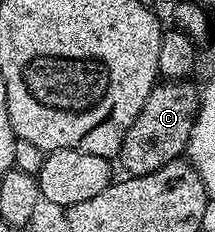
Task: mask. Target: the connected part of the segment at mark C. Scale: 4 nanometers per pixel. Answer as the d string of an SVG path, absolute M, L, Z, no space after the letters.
M162 81L148 93L144 109L140 109L136 121L132 121L116 156L127 176L156 173L156 169L168 165L173 159L183 158L190 144L194 118L198 115L199 98L199 88L194 88L190 81Z

